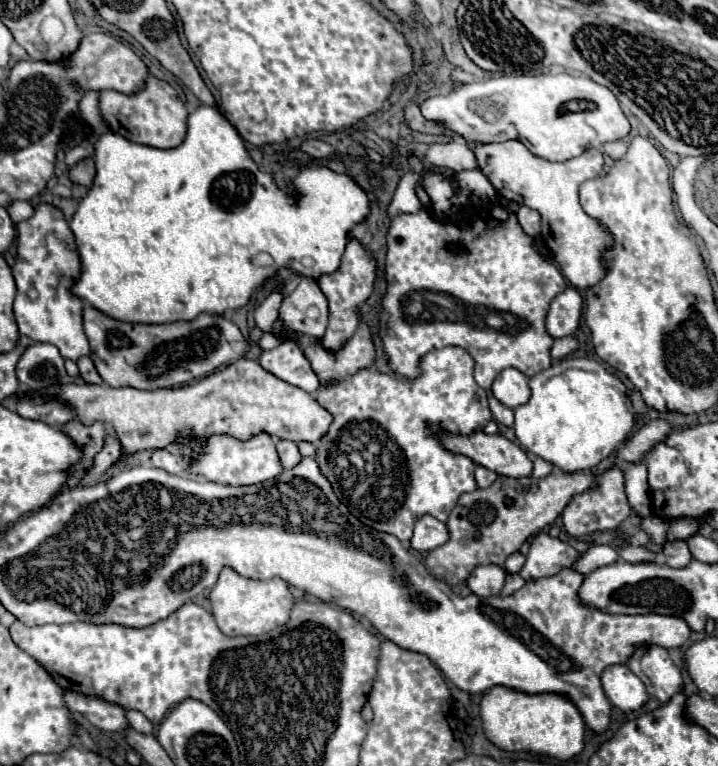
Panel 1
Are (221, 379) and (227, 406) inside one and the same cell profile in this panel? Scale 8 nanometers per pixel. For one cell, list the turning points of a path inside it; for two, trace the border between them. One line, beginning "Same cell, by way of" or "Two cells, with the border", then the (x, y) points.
Same cell, by way of (218, 394)

